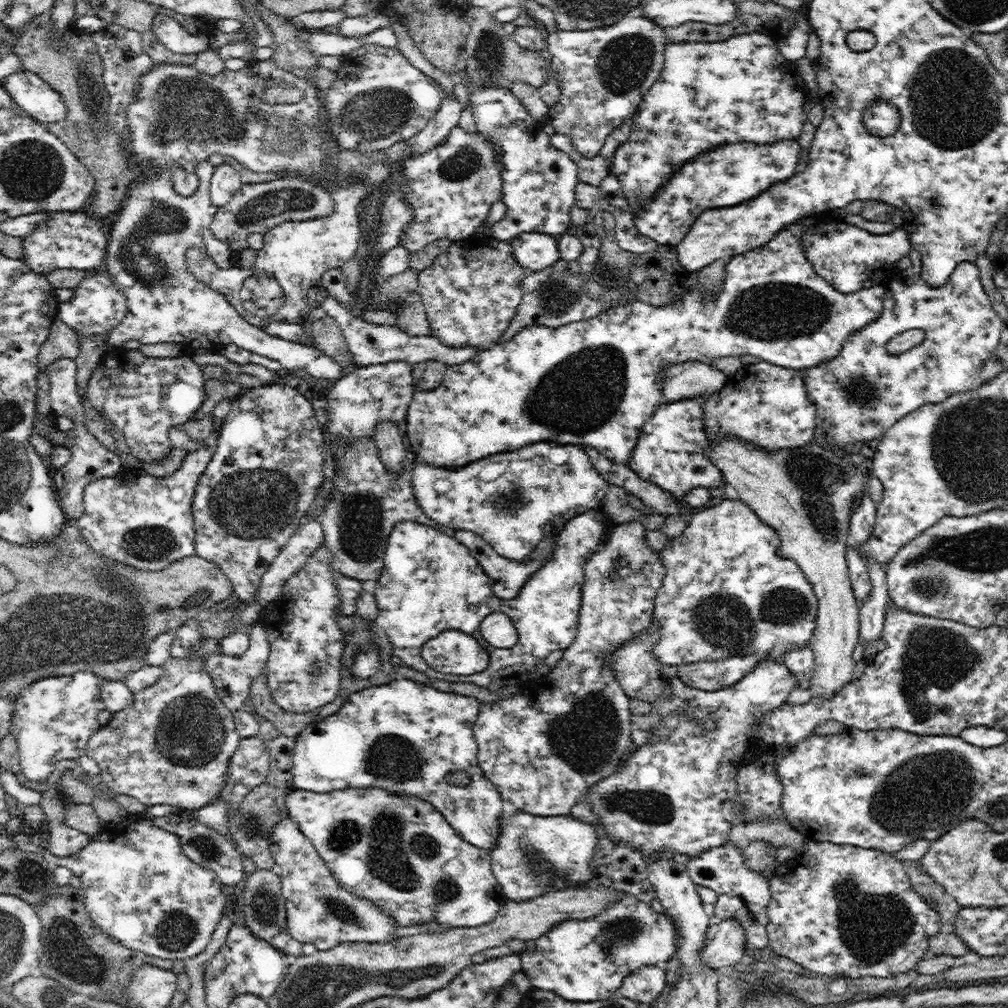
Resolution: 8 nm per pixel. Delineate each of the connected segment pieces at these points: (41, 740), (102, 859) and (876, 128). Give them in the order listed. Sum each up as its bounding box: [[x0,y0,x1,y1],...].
[[9,671,105,782],[55,813,224,959],[862,100,900,138]]

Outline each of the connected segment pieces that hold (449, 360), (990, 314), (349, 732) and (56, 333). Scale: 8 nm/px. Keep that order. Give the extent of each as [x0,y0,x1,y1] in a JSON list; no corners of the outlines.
[[320,295,480,367],[802,250,1006,445],[291,680,502,851],[38,319,80,372]]

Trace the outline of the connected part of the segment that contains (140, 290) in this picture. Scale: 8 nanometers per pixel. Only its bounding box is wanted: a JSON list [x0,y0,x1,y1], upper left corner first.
[104,160,343,379]

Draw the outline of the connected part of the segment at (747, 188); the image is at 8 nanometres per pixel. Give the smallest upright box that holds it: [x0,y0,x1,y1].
[634,140,802,245]

